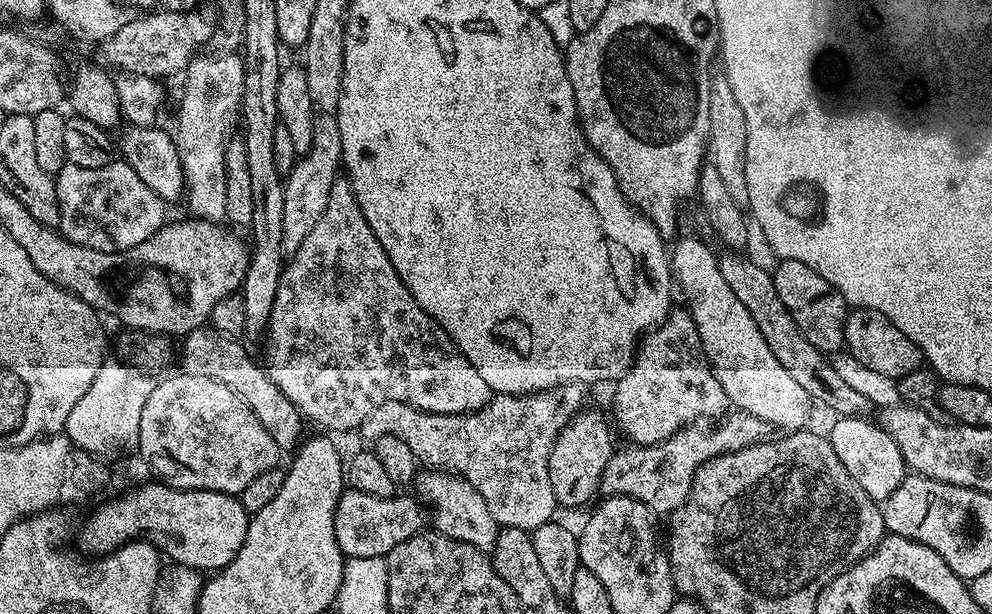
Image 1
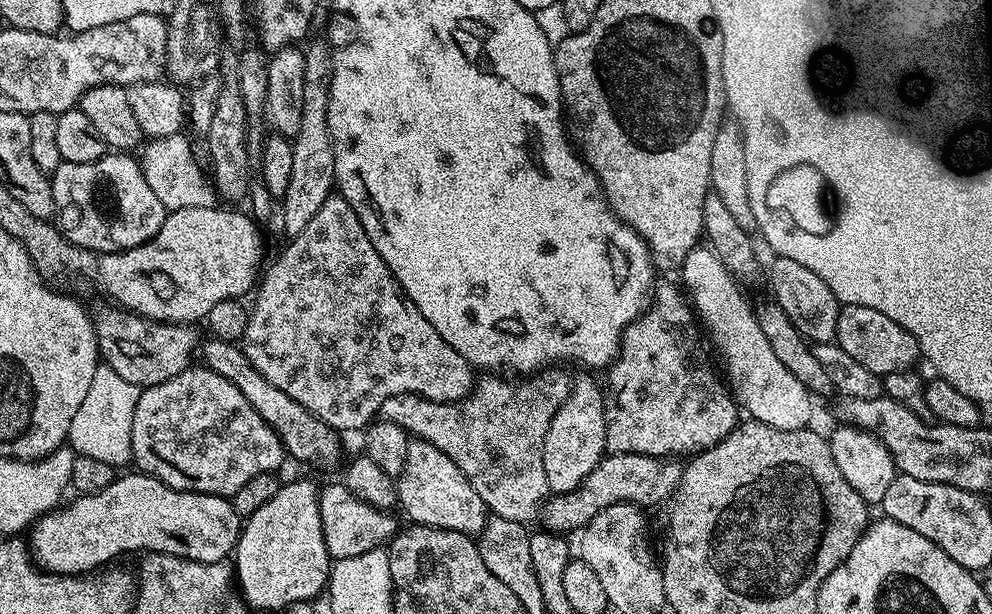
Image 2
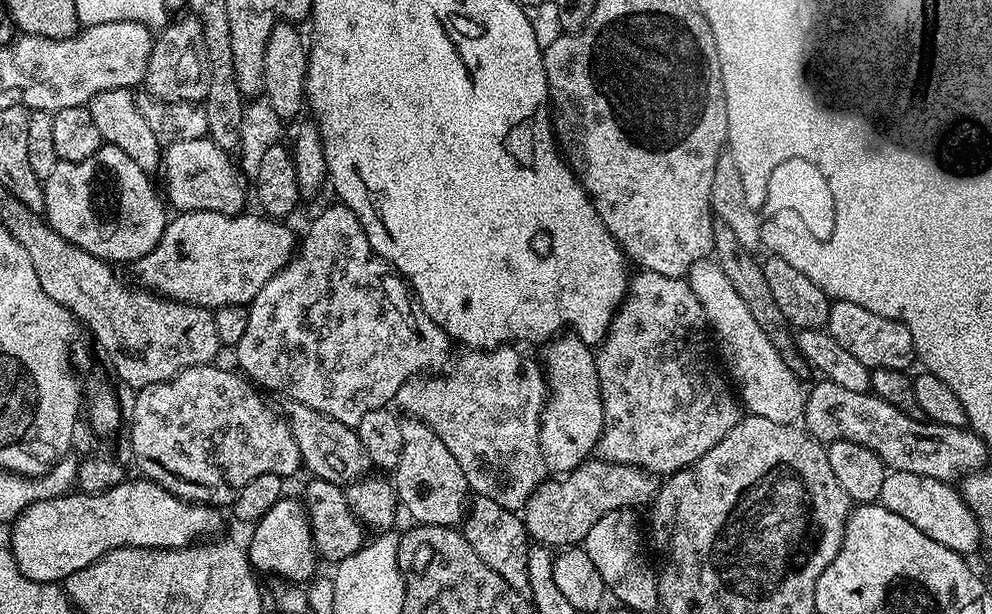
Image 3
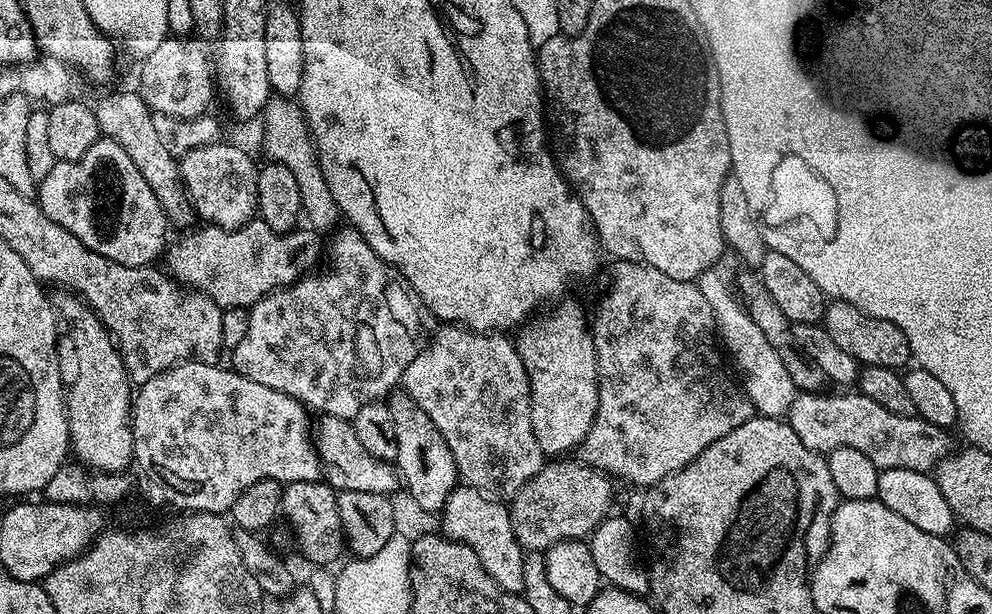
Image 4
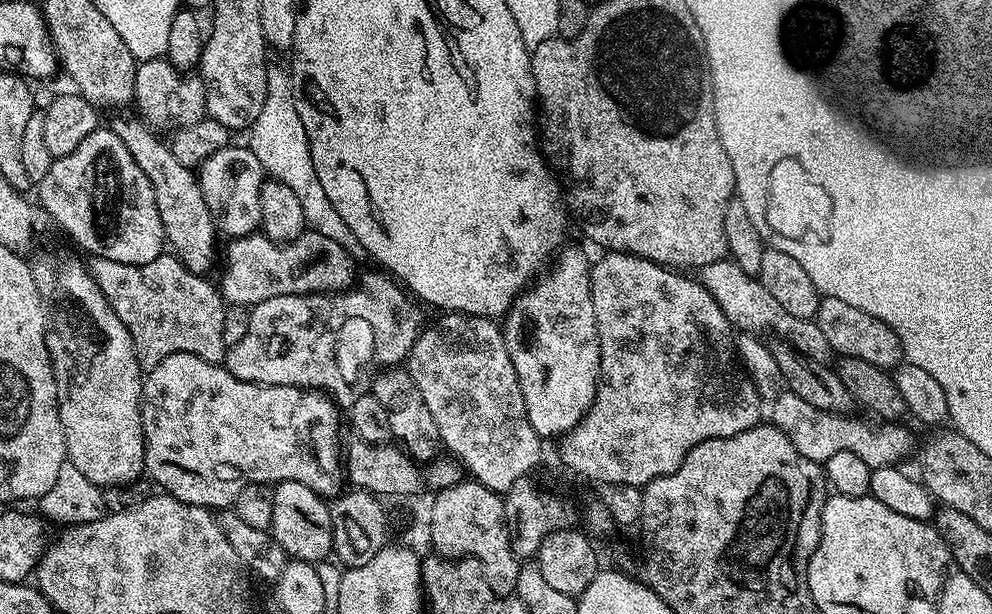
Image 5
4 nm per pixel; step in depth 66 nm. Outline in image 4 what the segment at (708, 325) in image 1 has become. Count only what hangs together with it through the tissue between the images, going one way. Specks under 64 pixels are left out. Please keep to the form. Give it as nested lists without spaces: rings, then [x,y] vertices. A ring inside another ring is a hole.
[[[716,270],[702,273],[698,286],[702,290],[702,298],[710,302],[710,310],[716,319],[719,343],[730,364],[732,359],[731,367],[733,369],[736,367],[740,371],[739,379],[742,381],[744,393],[750,398],[753,409],[762,416],[783,417],[794,402],[798,390],[794,382],[790,382],[790,374],[786,374],[786,366],[782,366],[782,358],[778,358],[774,346],[770,346],[762,330],[758,330],[758,322],[754,322],[754,318],[748,316],[748,309],[730,289],[729,281],[727,284],[718,273],[719,271]]]

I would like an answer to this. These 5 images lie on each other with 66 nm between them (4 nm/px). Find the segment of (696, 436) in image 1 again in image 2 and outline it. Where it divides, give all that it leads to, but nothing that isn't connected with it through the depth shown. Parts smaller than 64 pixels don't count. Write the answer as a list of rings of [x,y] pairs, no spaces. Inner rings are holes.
[[[613,452],[605,455],[573,492],[549,495],[542,508],[543,527],[549,532],[572,534],[583,529],[600,511],[615,504],[639,505],[644,510],[663,505],[678,486],[682,464],[679,459],[647,456],[633,452]]]

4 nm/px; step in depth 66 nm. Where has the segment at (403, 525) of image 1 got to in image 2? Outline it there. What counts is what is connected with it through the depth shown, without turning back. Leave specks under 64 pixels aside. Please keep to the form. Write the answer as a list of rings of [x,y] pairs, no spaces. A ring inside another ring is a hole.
[[[343,482],[328,484],[319,489],[320,517],[322,518],[322,538],[326,538],[326,550],[333,561],[342,558],[358,558],[358,554],[366,554],[375,548],[384,548],[398,531],[393,513],[370,506],[365,500],[359,500]]]

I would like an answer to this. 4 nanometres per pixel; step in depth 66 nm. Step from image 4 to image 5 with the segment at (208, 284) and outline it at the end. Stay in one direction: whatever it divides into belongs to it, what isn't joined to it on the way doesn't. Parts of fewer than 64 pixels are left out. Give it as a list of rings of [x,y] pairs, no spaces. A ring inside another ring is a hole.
[[[305,230],[302,235],[287,242],[277,242],[263,234],[238,236],[227,241],[228,253],[224,256],[224,273],[218,279],[220,295],[228,304],[255,306],[266,298],[279,296],[305,296],[311,292],[346,292],[358,280],[357,261],[334,238]]]

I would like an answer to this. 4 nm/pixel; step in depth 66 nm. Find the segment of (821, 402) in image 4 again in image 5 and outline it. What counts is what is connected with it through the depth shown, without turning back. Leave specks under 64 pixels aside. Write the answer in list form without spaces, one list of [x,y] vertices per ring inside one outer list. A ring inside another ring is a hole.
[[[787,390],[771,401],[771,423],[775,424],[798,450],[798,454],[806,454],[806,458],[823,462],[841,450],[850,450],[873,468],[890,468],[903,465],[908,455],[915,453],[918,440],[912,437],[912,432],[900,422],[873,422],[871,419],[859,420],[853,414],[843,412],[827,412],[818,410],[818,406],[810,406],[810,402],[798,398],[798,394]],[[876,423],[876,424],[871,424]]]

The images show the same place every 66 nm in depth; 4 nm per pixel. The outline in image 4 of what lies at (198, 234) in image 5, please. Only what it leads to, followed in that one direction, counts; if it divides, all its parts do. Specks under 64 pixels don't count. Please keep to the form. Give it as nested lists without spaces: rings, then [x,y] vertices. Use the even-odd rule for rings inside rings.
[[[139,91],[112,92],[100,101],[95,101],[94,107],[101,137],[118,142],[118,146],[122,146],[126,154],[130,154],[130,162],[138,166],[138,174],[142,174],[150,190],[154,190],[154,198],[158,198],[169,225],[176,227],[177,224],[180,230],[187,229],[193,223],[191,220],[194,220],[194,209],[184,191],[184,184],[180,181],[180,165],[177,157],[172,156],[166,146],[162,146],[154,126],[154,113],[146,106]]]

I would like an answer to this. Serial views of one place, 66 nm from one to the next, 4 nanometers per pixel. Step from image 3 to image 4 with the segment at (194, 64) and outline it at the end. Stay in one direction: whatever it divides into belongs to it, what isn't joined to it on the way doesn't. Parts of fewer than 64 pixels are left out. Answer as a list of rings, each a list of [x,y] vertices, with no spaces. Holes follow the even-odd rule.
[[[169,38],[158,45],[154,54],[143,57],[140,64],[140,85],[138,91],[146,106],[153,113],[178,118],[194,118],[205,115],[214,96],[214,68],[210,56],[199,48],[192,38]]]

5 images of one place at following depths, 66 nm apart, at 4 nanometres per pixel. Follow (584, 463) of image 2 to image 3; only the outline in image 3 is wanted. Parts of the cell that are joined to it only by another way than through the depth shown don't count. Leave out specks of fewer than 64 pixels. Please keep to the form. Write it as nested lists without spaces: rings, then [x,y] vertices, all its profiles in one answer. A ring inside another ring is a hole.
[[[561,334],[545,343],[542,367],[548,381],[548,401],[540,415],[540,449],[545,469],[563,474],[583,464],[596,451],[604,425],[604,407],[596,354],[575,334]]]

